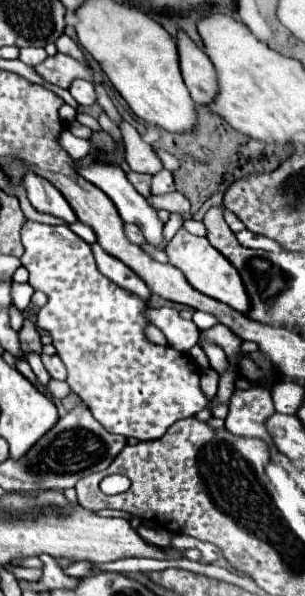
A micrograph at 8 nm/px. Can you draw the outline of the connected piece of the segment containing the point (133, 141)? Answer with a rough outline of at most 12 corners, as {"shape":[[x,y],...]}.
{"shape":[[125,120],[119,124],[133,172],[157,174],[161,158]]}

